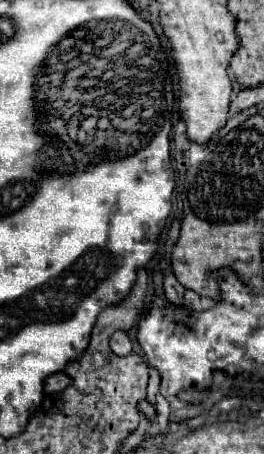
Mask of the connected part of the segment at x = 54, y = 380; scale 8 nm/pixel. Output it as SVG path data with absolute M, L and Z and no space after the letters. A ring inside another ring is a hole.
M56 373L56 375L50 375L46 381L44 381L44 393L58 393L58 391L64 391L66 385L68 385L68 375L64 373Z

